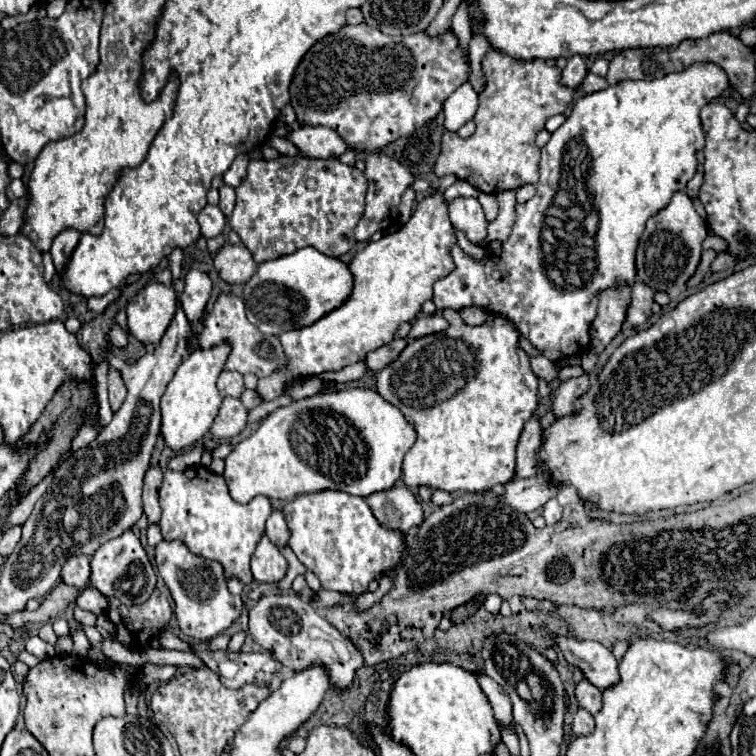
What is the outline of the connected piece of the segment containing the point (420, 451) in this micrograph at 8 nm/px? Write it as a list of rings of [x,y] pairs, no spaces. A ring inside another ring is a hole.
[[[456,316],[456,320],[450,322],[450,326],[438,334],[430,334],[418,340],[412,340],[404,352],[384,370],[378,372],[378,394],[382,398],[386,398],[390,404],[394,404],[398,410],[402,410],[402,414],[406,416],[408,422],[412,422],[416,426],[418,432],[418,440],[414,442],[414,446],[406,452],[404,456],[404,484],[406,486],[428,486],[432,490],[446,490],[446,492],[484,492],[484,490],[492,490],[496,486],[502,486],[506,482],[510,482],[516,474],[516,444],[518,438],[522,434],[524,422],[536,412],[538,408],[538,376],[532,372],[530,362],[528,362],[528,354],[524,350],[518,348],[518,336],[520,332],[514,328],[514,324],[504,318],[504,316],[494,316],[492,322],[484,322],[478,326],[468,326],[462,322],[462,318]]]

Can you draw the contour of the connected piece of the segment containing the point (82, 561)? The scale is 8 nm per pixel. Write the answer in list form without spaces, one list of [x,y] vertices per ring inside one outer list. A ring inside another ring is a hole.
[[[72,556],[70,560],[66,560],[66,564],[62,566],[62,582],[82,590],[88,586],[88,580],[90,580],[88,556]]]

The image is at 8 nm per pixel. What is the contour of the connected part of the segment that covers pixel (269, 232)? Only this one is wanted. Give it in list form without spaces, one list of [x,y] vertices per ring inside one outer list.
[[[278,156],[274,160],[252,160],[248,164],[246,180],[236,188],[236,206],[228,222],[258,264],[296,252],[306,246],[314,246],[328,256],[344,256],[356,244],[354,226],[364,212],[366,188],[368,184],[364,172],[354,166],[342,164],[338,158],[312,160],[304,156]]]

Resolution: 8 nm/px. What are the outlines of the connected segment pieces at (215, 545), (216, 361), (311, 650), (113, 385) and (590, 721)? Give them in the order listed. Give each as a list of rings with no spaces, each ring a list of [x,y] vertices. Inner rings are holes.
[[[192,466],[184,472],[174,472],[168,468],[160,488],[160,506],[160,528],[164,540],[182,540],[194,554],[218,560],[228,578],[236,576],[244,584],[252,582],[250,558],[260,536],[264,534],[266,518],[272,512],[272,502],[268,496],[256,496],[248,504],[238,504],[232,500],[220,474],[214,474],[204,466]]]
[[[218,344],[218,348],[200,348],[192,350],[186,360],[176,368],[174,378],[170,380],[164,396],[162,396],[162,436],[166,446],[172,450],[190,448],[198,442],[212,426],[218,408],[222,404],[222,396],[216,388],[216,380],[228,360],[230,344]]]
[[[270,594],[262,596],[250,610],[250,634],[254,642],[270,650],[290,670],[302,670],[310,664],[322,664],[328,668],[330,680],[338,688],[350,686],[354,672],[364,666],[364,656],[352,644],[350,638],[342,636],[326,618],[322,618],[308,600],[296,594]]]
[[[112,366],[108,368],[108,396],[110,396],[112,412],[116,412],[126,398],[126,386],[122,382],[122,374],[120,374],[120,370],[116,370]]]
[[[578,708],[572,718],[572,732],[574,736],[588,736],[594,730],[594,716],[584,708]]]

